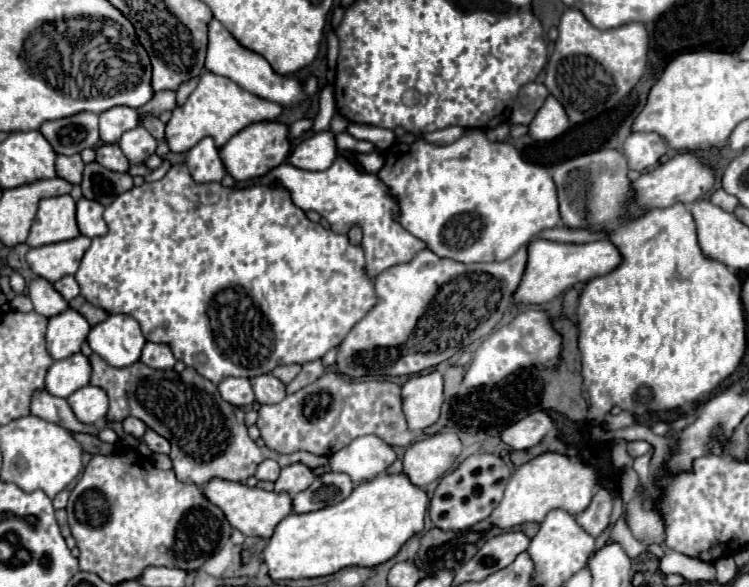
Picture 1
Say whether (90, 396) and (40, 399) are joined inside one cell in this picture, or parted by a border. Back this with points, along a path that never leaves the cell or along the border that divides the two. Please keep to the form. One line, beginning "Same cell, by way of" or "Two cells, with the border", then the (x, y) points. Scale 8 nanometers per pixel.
Two cells, with the border (67, 399), (68, 403), (70, 404), (70, 407), (72, 408), (72, 411), (74, 411), (76, 417), (82, 423), (100, 423)

